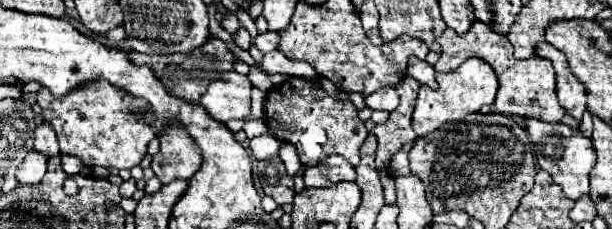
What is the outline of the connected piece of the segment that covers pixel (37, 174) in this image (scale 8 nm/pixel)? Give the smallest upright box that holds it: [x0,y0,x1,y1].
[17,150,47,186]

